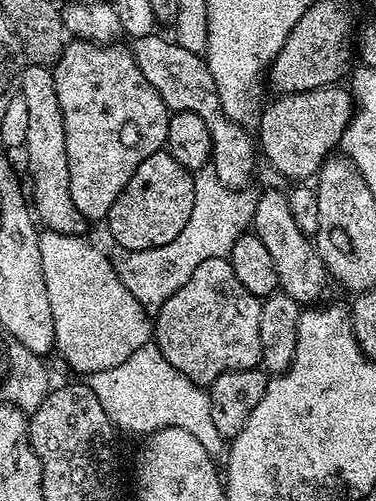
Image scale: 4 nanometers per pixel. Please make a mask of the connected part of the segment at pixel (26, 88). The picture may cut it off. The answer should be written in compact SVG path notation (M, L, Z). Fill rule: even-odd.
M27 64L22 71L22 83L20 95L28 107L28 139L24 146L26 153L26 169L30 172L30 193L32 209L37 220L52 233L63 233L69 237L82 235L88 222L85 217L76 211L76 203L72 203L70 194L70 176L68 175L68 151L64 147L64 115L60 111L60 99L56 99L56 87L54 86L54 74L47 66Z

